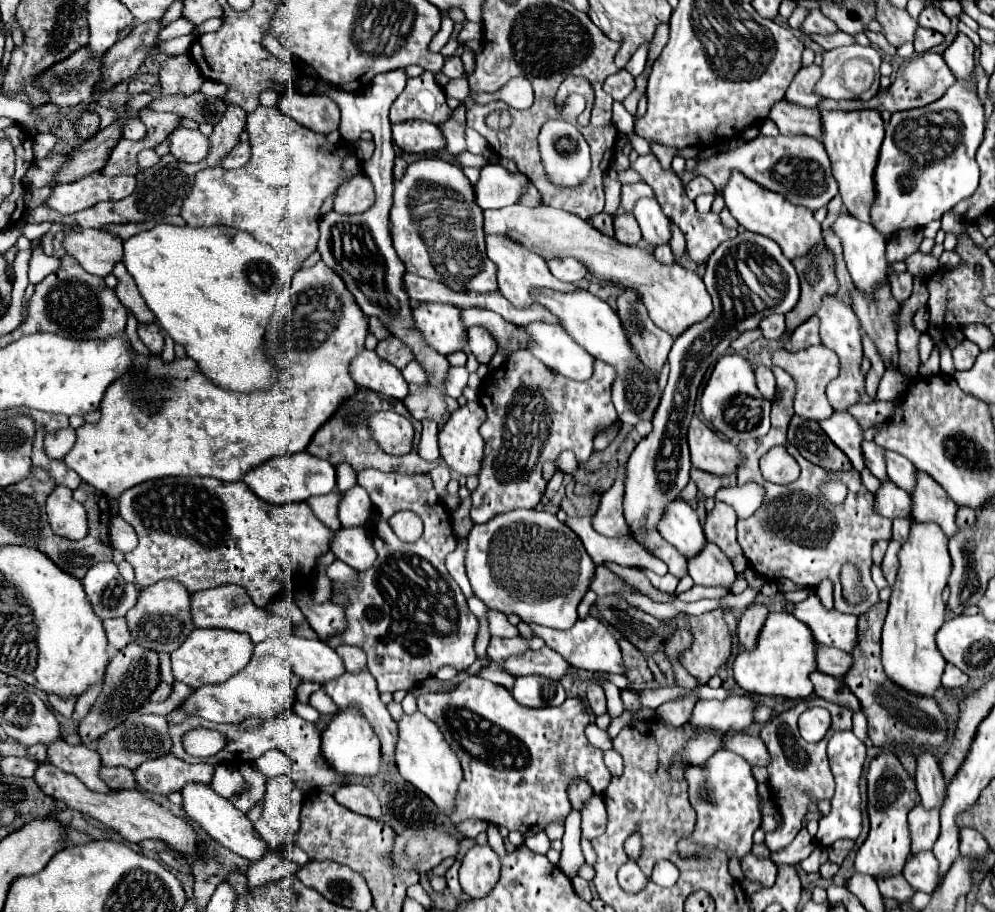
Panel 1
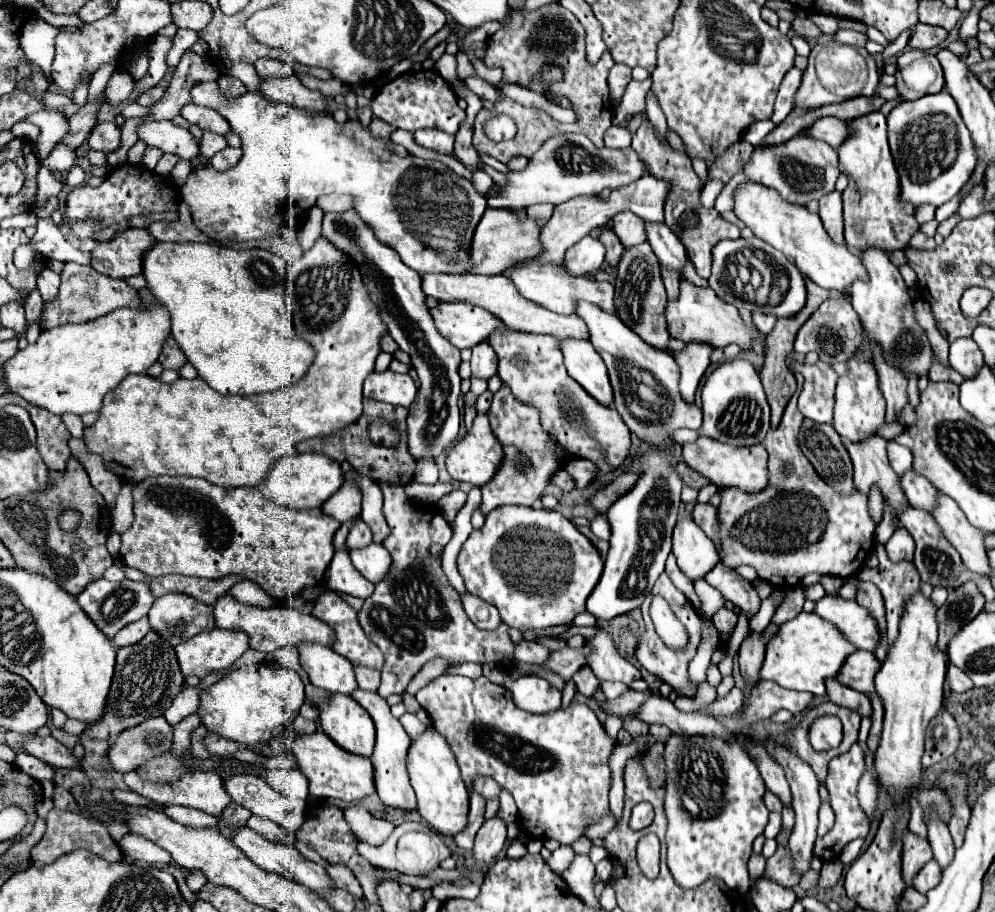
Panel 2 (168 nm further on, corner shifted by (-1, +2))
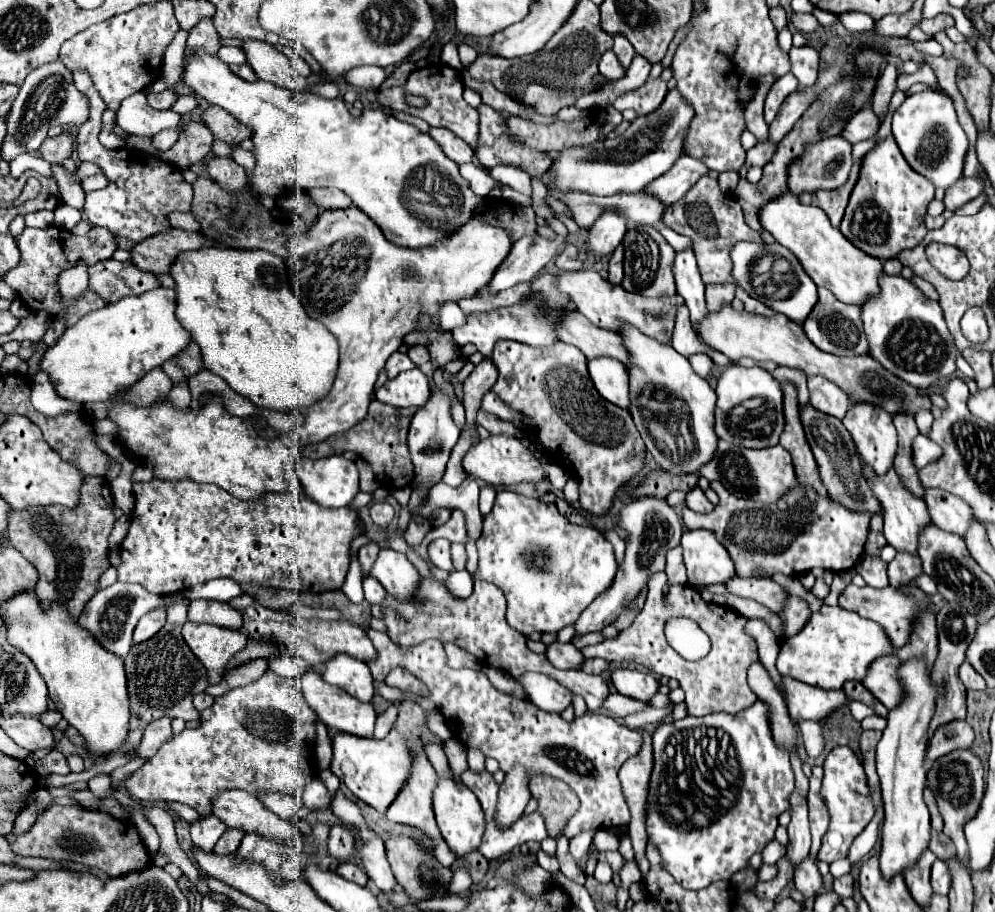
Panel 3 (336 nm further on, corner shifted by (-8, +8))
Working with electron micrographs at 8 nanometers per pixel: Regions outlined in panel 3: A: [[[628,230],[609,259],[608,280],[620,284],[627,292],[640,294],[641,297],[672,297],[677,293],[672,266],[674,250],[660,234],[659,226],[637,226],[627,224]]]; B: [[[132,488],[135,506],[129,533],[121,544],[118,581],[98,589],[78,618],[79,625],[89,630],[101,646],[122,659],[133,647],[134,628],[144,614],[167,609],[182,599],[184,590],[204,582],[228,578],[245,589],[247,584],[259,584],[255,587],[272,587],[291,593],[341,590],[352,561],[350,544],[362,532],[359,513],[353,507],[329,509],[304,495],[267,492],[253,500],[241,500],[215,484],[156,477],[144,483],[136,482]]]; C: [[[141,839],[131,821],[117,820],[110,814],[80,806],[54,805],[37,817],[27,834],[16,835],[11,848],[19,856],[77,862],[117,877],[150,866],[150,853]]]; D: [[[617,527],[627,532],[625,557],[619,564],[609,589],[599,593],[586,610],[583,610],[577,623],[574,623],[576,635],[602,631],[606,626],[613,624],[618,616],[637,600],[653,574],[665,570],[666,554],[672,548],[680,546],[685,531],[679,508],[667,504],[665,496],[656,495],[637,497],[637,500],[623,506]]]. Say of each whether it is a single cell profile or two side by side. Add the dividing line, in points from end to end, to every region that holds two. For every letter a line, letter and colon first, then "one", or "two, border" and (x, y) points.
A: two, border (622, 245), (623, 276), (620, 281), (621, 284)
B: two, border (118, 581), (141, 583), (155, 593), (171, 594), (177, 592), (180, 594)
C: one
D: one

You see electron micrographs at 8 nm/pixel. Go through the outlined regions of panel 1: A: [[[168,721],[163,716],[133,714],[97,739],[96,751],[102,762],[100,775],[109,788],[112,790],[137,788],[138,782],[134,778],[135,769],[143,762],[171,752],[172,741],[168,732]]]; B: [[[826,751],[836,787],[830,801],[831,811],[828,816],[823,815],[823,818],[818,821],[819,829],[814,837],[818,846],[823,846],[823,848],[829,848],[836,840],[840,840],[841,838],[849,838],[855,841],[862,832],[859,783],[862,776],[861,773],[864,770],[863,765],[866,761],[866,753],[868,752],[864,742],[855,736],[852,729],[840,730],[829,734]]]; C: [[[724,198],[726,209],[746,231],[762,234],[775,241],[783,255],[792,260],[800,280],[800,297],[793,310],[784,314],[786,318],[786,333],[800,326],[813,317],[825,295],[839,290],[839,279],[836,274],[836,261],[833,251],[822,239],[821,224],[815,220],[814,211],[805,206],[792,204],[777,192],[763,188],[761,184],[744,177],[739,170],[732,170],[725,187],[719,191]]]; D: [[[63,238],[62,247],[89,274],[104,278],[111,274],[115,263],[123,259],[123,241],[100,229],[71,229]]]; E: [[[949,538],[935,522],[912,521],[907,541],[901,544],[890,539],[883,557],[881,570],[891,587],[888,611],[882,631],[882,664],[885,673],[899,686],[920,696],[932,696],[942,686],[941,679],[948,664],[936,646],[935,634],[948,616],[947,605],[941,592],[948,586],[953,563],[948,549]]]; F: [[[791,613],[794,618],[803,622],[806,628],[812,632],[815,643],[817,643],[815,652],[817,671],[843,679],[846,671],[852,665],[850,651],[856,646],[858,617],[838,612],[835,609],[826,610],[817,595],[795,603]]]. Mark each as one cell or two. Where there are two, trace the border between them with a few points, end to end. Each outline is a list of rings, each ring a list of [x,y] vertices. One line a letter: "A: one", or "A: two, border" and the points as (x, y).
A: two, border (102, 766), (123, 766), (133, 771)
B: one
C: two, border (822, 240), (814, 244), (806, 253), (792, 260)
D: one
E: two, border (902, 545), (896, 553), (898, 566), (891, 587)
F: two, border (817, 644), (830, 645), (849, 653)

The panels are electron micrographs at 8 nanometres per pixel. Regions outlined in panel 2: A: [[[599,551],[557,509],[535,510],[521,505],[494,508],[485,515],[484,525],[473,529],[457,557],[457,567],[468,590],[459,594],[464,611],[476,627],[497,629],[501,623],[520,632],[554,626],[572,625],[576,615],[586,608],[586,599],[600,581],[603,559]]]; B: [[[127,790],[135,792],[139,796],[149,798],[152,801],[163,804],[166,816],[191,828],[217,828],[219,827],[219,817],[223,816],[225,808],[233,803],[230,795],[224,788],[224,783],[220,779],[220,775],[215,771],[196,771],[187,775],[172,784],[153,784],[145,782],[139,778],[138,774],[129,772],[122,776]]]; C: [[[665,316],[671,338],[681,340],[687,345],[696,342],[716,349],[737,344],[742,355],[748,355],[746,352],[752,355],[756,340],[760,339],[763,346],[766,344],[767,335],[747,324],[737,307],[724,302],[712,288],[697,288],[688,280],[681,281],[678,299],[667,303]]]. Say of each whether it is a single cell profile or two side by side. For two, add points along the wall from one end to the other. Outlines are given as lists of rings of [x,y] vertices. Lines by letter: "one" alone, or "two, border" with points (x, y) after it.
A: two, border (467, 592), (469, 591), (491, 603), (496, 608), (502, 622)
B: two, border (165, 807), (172, 804), (183, 805), (204, 811), (218, 818)
C: one

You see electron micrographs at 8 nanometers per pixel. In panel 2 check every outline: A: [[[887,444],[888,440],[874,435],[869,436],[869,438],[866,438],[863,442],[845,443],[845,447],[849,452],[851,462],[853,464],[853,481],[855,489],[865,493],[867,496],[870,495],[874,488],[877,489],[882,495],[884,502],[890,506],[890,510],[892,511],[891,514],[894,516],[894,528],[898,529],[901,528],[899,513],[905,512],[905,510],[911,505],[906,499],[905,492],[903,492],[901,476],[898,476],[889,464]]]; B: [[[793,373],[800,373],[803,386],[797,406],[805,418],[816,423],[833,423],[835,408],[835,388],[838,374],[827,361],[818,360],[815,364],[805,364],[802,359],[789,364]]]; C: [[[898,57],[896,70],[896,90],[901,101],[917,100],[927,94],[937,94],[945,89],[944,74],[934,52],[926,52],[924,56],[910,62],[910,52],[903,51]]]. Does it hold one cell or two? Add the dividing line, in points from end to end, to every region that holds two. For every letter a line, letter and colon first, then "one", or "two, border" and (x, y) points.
A: one
B: one
C: one

